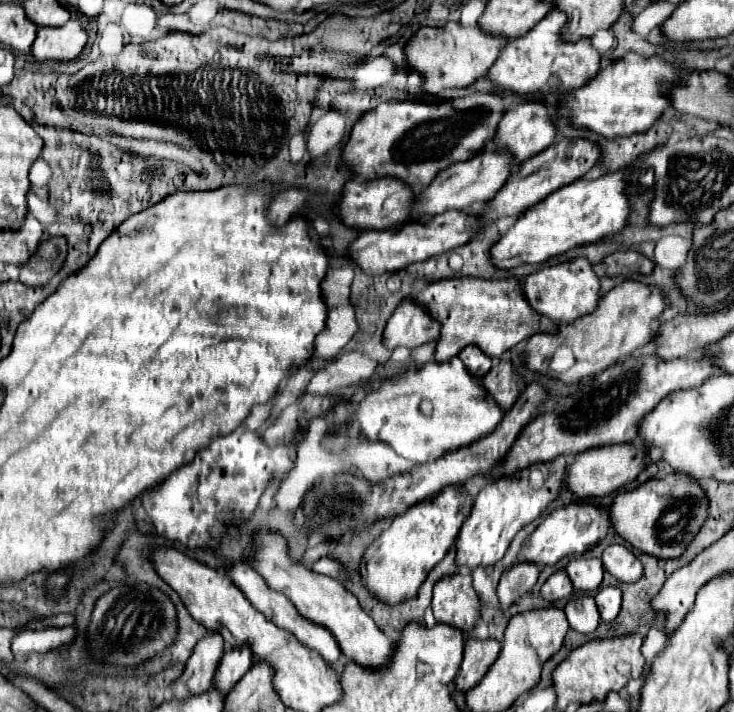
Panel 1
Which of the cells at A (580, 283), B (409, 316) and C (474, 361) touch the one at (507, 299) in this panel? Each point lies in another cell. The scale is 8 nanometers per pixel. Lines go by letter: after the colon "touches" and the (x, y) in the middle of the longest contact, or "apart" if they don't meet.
A: touches (535, 310)
B: touches (431, 316)
C: touches (476, 347)

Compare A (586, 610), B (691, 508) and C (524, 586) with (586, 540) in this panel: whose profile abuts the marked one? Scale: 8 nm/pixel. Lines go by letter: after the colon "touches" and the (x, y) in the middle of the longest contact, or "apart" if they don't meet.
A: apart
B: touches (608, 520)
C: touches (530, 563)

